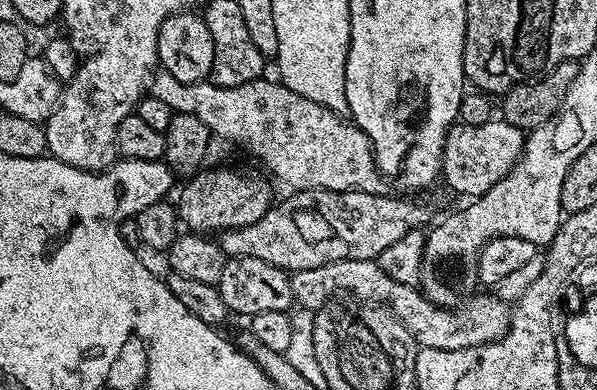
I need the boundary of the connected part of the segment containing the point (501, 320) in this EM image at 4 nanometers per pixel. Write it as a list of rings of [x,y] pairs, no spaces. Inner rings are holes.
[[[344,259],[316,266],[315,269],[296,271],[290,276],[294,302],[302,309],[316,311],[325,307],[333,293],[351,293],[358,302],[382,305],[393,311],[420,348],[454,351],[493,343],[505,335],[510,325],[512,308],[492,293],[474,293],[454,308],[441,308],[426,299],[418,286],[399,283],[381,269],[378,260]]]

